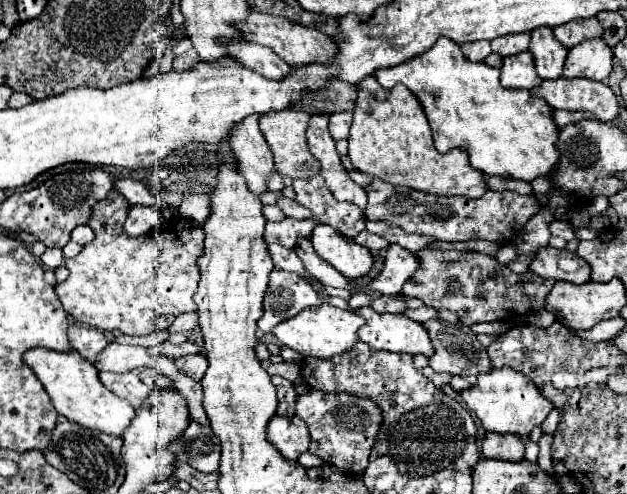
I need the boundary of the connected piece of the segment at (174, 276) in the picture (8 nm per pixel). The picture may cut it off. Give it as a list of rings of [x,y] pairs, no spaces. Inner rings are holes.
[[[112,191],[108,199],[102,199],[94,205],[88,225],[94,229],[96,237],[76,257],[66,259],[64,265],[68,267],[70,275],[64,283],[56,285],[56,293],[64,311],[74,321],[80,321],[100,331],[118,329],[120,333],[126,335],[148,335],[154,331],[154,319],[158,315],[182,315],[196,311],[192,295],[200,279],[198,277],[200,269],[196,259],[204,251],[204,231],[200,223],[176,215],[172,221],[154,229],[154,233],[146,233],[142,237],[126,237],[126,233],[122,233],[122,225],[128,217],[128,211],[130,203],[126,201],[126,197],[122,197],[116,191]]]

